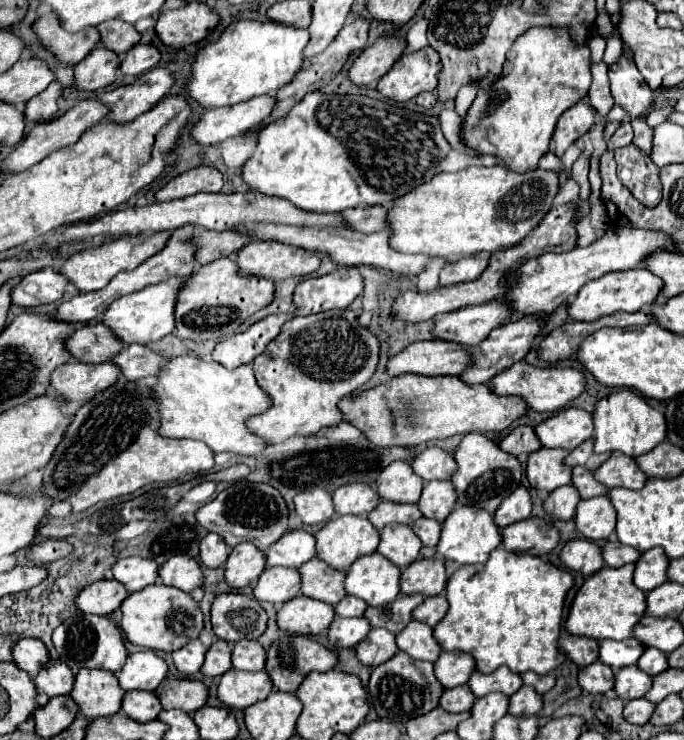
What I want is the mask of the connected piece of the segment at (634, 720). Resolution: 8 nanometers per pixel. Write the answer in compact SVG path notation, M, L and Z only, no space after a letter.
M637 698L637 700L629 700L625 704L625 720L631 724L647 724L649 718L655 712L655 704L649 702L647 698Z

